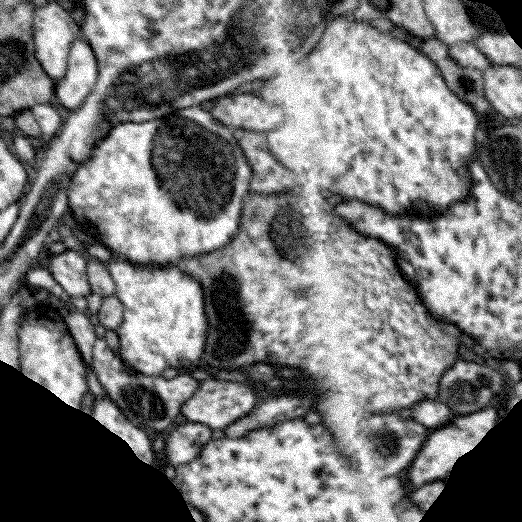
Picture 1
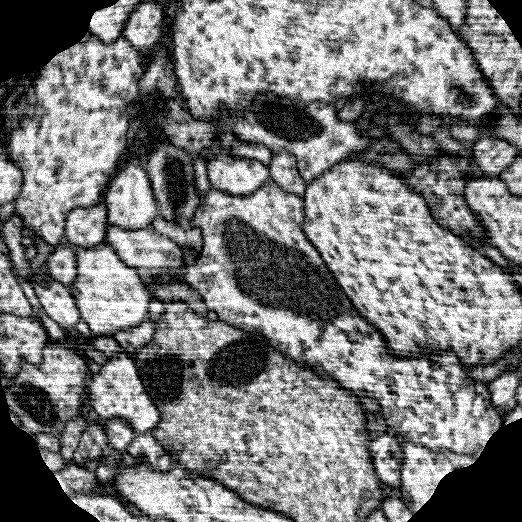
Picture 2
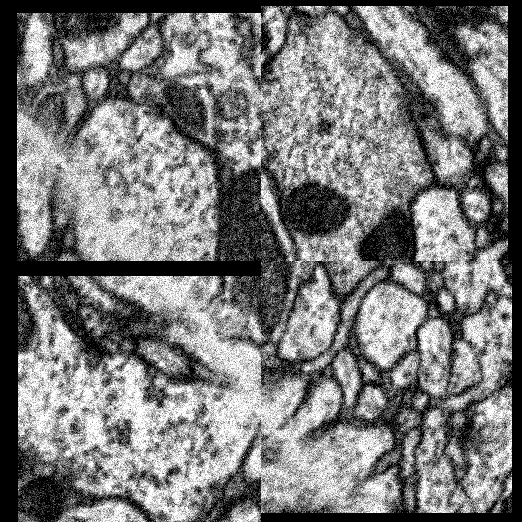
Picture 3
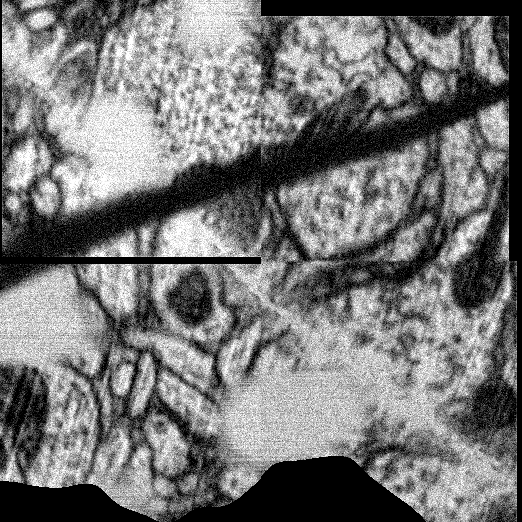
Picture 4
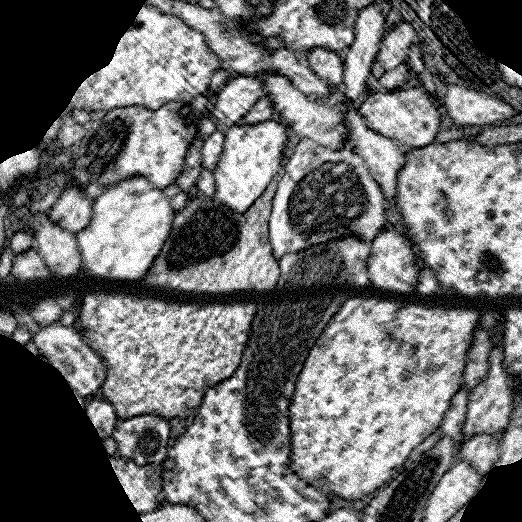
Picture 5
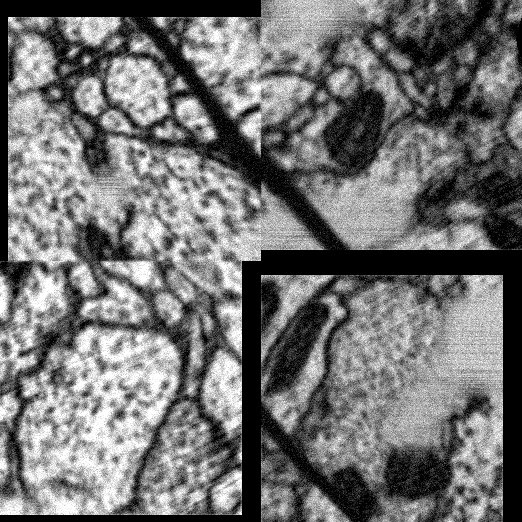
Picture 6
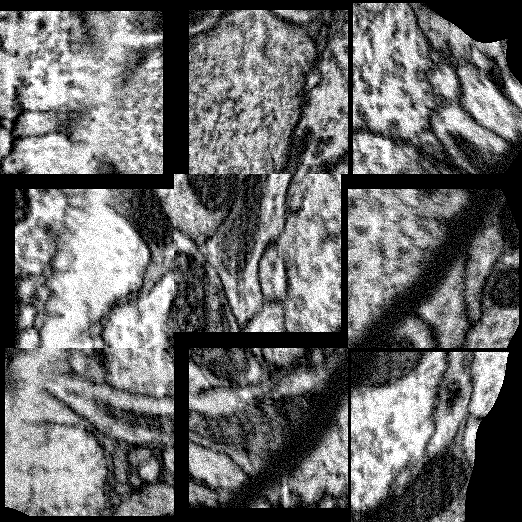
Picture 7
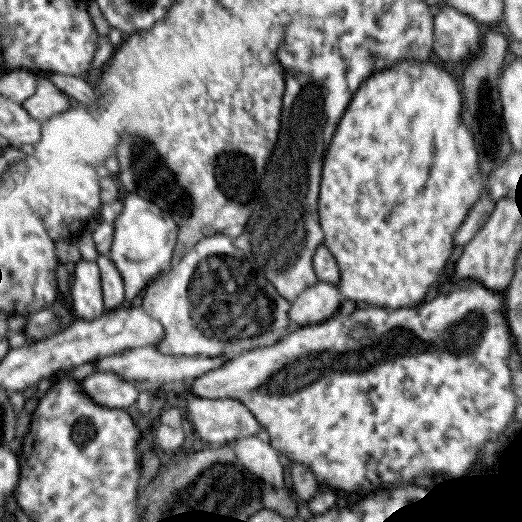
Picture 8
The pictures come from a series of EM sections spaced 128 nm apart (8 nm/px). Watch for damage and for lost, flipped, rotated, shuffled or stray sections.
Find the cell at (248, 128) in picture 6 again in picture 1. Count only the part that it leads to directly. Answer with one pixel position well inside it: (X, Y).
(249, 111)

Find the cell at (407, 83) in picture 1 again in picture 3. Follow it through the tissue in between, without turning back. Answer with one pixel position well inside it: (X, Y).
(150, 198)

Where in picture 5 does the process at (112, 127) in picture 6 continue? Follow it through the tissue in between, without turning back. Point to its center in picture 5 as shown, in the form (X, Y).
(262, 111)

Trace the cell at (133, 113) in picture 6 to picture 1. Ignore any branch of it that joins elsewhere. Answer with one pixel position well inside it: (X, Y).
(163, 328)

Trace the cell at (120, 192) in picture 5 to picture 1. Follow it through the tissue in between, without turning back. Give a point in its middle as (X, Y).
(219, 403)

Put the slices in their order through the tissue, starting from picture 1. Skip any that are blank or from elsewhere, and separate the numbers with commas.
1, 7, 8, 5, 4, 3, 2, 6

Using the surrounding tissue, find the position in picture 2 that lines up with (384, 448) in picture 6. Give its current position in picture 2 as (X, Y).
(217, 401)

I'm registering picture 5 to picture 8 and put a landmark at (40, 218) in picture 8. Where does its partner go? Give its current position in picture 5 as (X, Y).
(160, 111)

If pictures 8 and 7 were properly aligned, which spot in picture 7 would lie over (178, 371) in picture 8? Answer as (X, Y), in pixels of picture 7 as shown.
(144, 397)

